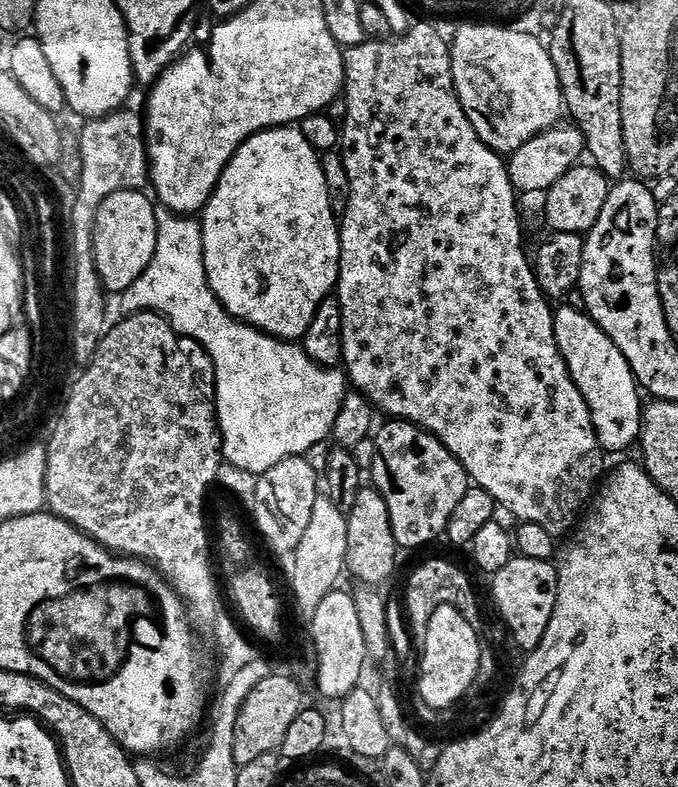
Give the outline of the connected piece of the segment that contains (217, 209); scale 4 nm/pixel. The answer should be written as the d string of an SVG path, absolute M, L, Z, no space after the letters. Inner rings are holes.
M285 126L282 128L267 128L258 132L247 141L230 158L228 165L222 170L216 189L202 209L200 238L204 243L204 274L208 286L218 302L228 315L251 328L257 328L268 336L275 336L281 342L296 342L303 337L308 324L315 316L322 301L330 296L335 289L340 270L340 229L337 213L332 213L332 196L328 193L328 180L324 177L324 168L320 165L321 157L317 151L306 142L299 127Z

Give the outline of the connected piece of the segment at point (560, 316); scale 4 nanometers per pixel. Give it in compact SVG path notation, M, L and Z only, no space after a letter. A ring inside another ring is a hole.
M556 308L552 317L552 337L556 339L556 349L560 357L568 366L568 375L572 377L576 388L584 399L584 405L588 408L588 414L592 417L592 431L596 434L599 447L608 452L620 452L628 443L634 440L634 424L632 419L639 417L642 412L642 403L636 394L638 385L636 377L632 374L631 366L626 358L614 346L612 339L605 334L599 326L592 321L587 311L576 308Z

